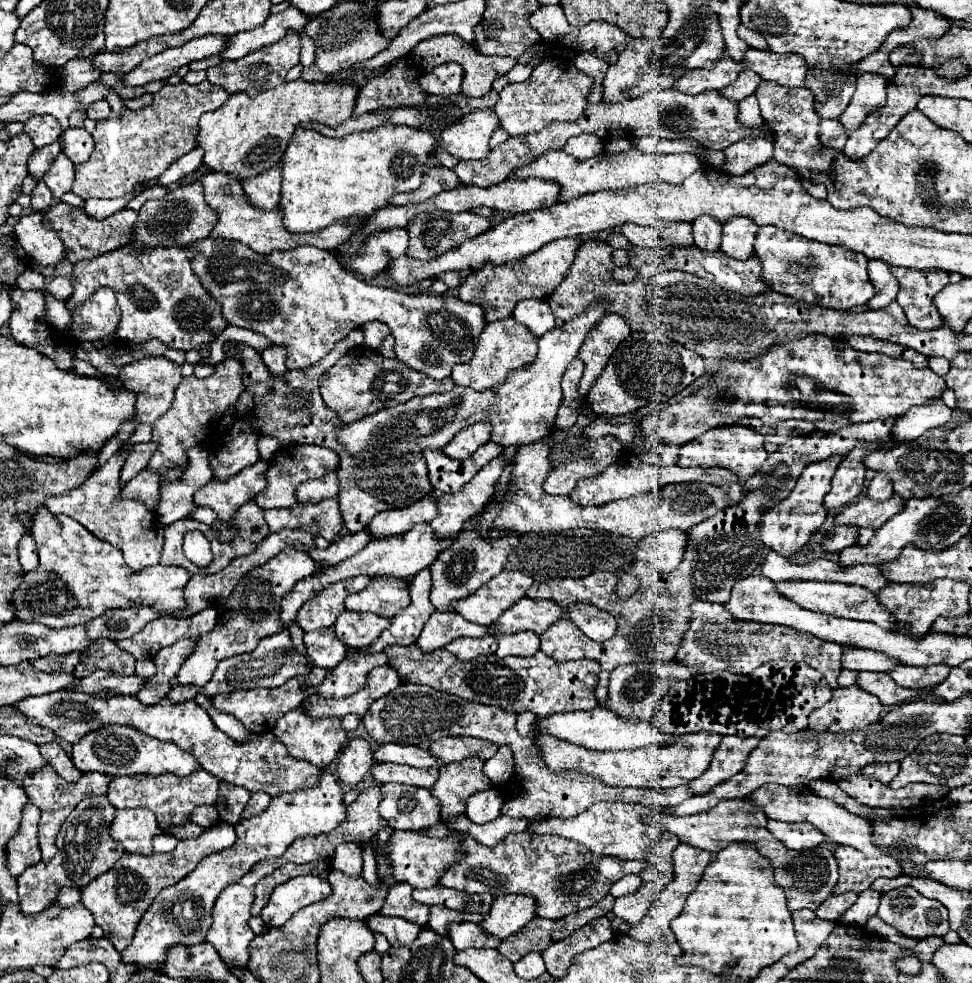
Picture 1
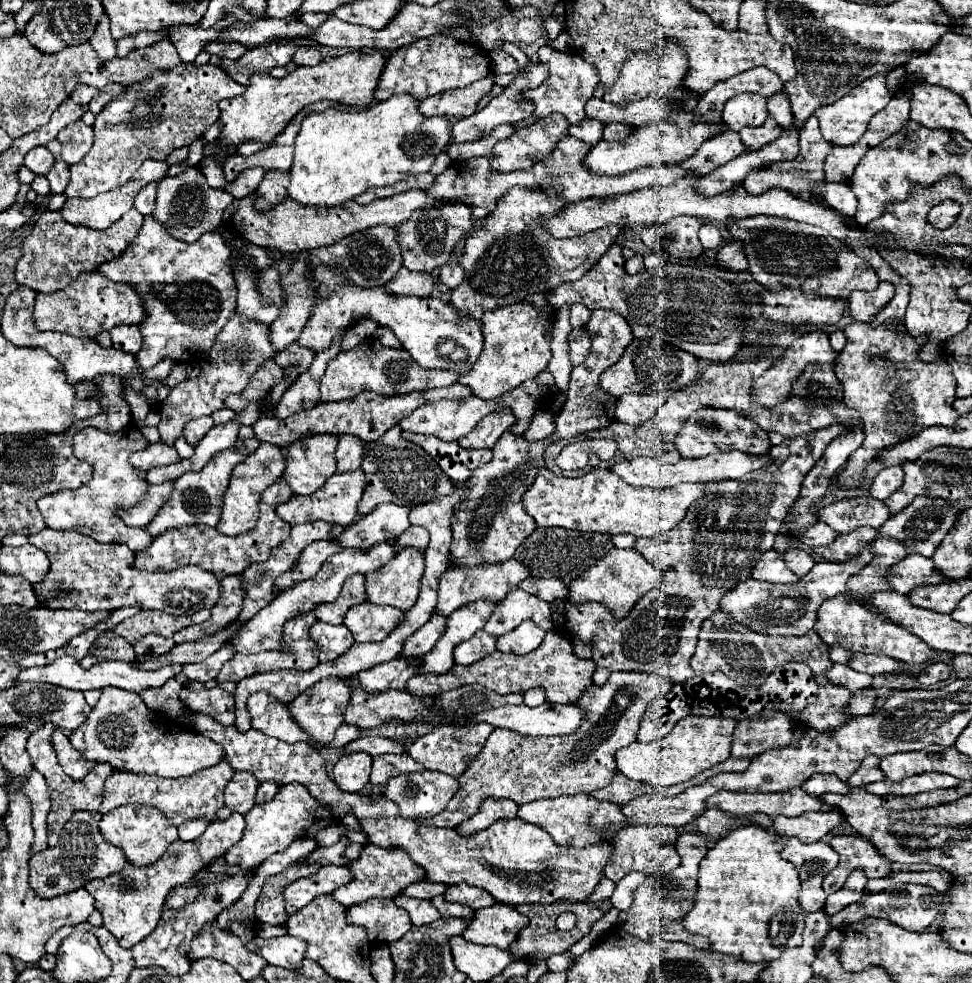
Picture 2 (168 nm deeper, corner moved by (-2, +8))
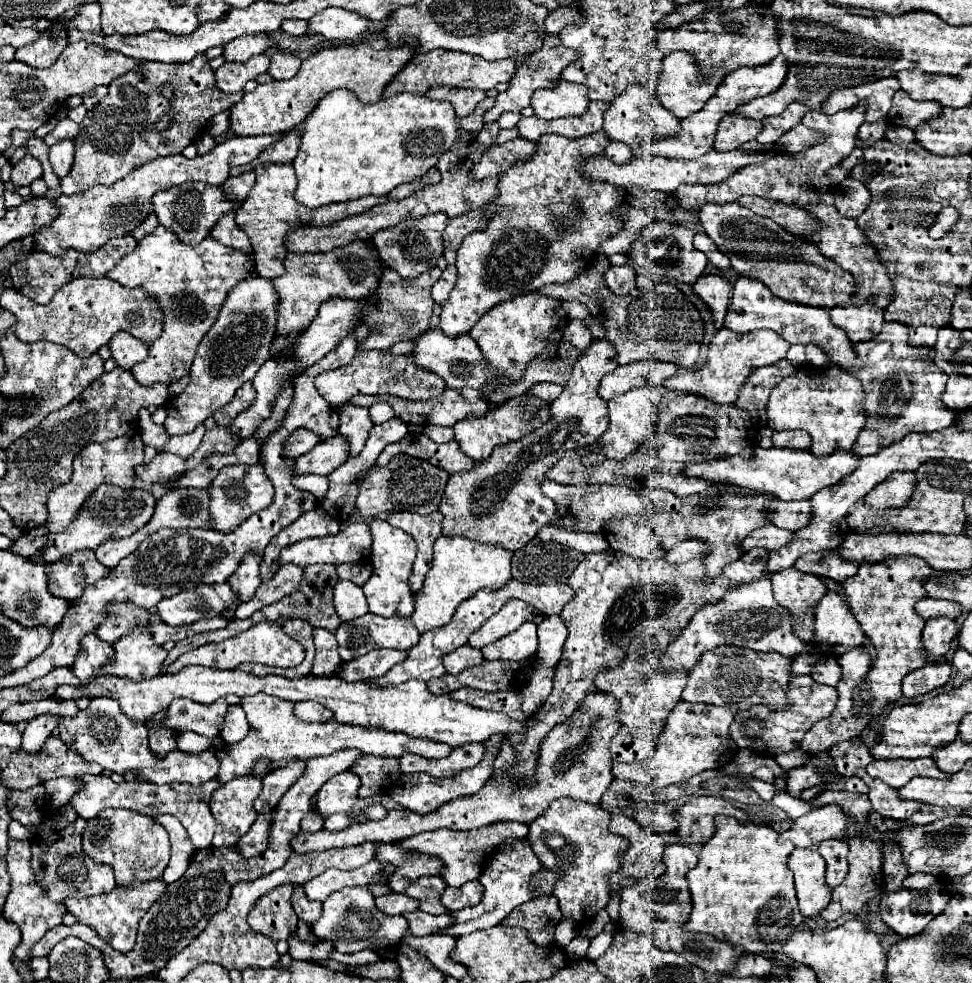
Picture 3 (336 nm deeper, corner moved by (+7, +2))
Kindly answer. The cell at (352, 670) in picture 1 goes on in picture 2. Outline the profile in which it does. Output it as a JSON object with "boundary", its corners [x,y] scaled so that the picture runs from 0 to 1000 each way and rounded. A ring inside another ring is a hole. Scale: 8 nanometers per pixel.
{"boundary":[[[335,689],[315,701],[315,705],[307,707],[298,717],[300,731],[309,738],[309,742],[317,748],[317,758],[323,762],[333,762],[340,758],[340,752],[344,752],[344,746],[348,740],[354,738],[354,721],[356,713],[360,713],[360,697],[364,697],[368,689]]]}

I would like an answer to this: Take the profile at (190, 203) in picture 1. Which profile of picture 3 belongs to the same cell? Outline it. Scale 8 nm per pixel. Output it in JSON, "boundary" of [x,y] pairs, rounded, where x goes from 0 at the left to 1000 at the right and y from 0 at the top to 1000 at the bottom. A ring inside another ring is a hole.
{"boundary":[[[190,186],[186,190],[176,190],[172,194],[164,194],[157,200],[157,215],[164,221],[164,227],[178,235],[188,247],[205,249],[217,235],[217,231],[236,215],[244,215],[248,211],[246,204],[231,200],[227,190],[211,188],[211,186]]]}

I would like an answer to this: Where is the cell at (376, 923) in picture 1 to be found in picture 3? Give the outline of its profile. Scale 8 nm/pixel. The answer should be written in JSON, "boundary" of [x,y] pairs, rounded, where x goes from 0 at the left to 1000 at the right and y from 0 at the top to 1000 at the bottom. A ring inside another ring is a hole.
{"boundary":[[[361,902],[338,910],[336,917],[332,917],[330,935],[322,939],[322,949],[326,955],[338,955],[349,969],[367,969],[373,965],[390,967],[396,963],[406,963],[413,957],[417,945],[419,937],[413,931],[402,933],[386,923],[386,915],[378,902]]]}

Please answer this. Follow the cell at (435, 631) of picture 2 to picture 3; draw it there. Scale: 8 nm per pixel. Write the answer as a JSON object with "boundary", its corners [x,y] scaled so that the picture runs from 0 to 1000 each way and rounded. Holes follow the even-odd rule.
{"boundary":[[[386,660],[373,668],[357,672],[349,681],[349,689],[353,693],[378,693],[384,689],[396,687],[404,677],[413,674],[419,668],[417,662],[408,660]]]}

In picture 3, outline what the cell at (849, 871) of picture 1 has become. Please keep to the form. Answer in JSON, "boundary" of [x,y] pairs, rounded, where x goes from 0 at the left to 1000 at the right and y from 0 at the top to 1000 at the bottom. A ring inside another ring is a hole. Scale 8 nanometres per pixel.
{"boundary":[[[847,856],[841,864],[845,868],[845,872],[851,876],[851,900],[853,902],[861,902],[869,890],[871,890],[871,856]]]}

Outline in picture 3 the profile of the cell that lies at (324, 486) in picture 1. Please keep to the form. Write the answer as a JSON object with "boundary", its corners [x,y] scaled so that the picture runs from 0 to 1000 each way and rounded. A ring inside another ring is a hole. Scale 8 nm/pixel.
{"boundary":[[[353,410],[351,414],[347,414],[347,418],[351,424],[349,440],[359,447],[361,465],[365,465],[373,457],[373,453],[380,445],[380,438],[384,434],[384,428],[380,426],[380,416],[365,414],[361,410]]]}

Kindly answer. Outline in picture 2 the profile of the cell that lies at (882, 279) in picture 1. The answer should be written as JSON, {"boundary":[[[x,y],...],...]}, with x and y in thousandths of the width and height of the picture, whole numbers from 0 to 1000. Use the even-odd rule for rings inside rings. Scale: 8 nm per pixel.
{"boundary":[[[905,286],[903,294],[891,298],[891,296],[881,296],[874,300],[874,318],[881,327],[893,329],[916,304],[920,302],[920,290],[914,286]]]}

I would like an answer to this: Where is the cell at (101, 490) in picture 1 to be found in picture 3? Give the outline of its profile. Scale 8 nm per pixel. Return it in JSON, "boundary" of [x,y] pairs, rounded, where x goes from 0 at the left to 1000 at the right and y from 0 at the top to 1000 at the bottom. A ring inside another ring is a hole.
{"boundary":[[[133,438],[133,443],[112,447],[108,451],[92,451],[81,459],[81,463],[75,469],[75,483],[73,489],[57,495],[55,502],[50,502],[48,518],[50,518],[50,540],[65,540],[77,526],[87,508],[104,493],[104,491],[114,491],[122,495],[137,495],[139,489],[139,473],[147,471],[147,449],[143,438]]]}

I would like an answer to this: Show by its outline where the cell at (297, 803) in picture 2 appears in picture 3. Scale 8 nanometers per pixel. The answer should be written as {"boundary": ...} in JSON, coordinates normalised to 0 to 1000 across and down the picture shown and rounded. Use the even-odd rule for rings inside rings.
{"boundary":[[[281,825],[273,827],[273,829],[264,829],[262,837],[258,839],[256,847],[252,851],[246,854],[246,864],[252,872],[260,872],[260,870],[266,870],[269,866],[275,864],[275,851],[277,851],[277,839],[279,839],[279,831],[281,831]]]}

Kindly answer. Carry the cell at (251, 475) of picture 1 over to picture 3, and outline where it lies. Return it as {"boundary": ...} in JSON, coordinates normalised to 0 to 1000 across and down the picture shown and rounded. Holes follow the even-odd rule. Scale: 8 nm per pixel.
{"boundary":[[[269,471],[262,473],[234,473],[229,475],[223,485],[219,487],[217,495],[217,536],[221,540],[227,542],[236,542],[240,538],[244,538],[252,528],[256,528],[260,522],[277,516],[277,512],[281,510],[281,493],[273,483],[273,477],[269,475]]]}

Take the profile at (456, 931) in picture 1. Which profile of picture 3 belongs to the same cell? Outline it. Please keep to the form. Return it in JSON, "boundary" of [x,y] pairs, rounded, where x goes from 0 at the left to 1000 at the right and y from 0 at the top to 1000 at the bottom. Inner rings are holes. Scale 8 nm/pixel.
{"boundary":[[[441,890],[437,894],[429,894],[429,898],[423,898],[417,906],[417,910],[423,910],[431,917],[431,925],[439,927],[443,931],[456,931],[462,929],[454,921],[454,908],[458,904],[458,896],[452,890]]]}

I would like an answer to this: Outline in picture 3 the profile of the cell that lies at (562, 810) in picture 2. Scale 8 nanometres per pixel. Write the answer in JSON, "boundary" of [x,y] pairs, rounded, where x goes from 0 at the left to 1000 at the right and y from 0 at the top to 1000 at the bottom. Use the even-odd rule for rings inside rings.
{"boundary":[[[573,813],[561,829],[544,837],[542,854],[546,856],[546,864],[559,882],[565,882],[565,886],[577,886],[577,894],[573,896],[573,902],[569,902],[569,910],[575,915],[577,935],[587,935],[592,945],[598,945],[614,931],[614,927],[624,923],[629,915],[627,890],[637,886],[637,870],[647,864],[647,856],[643,851],[627,845],[627,831],[627,825],[620,825],[616,819]]]}

